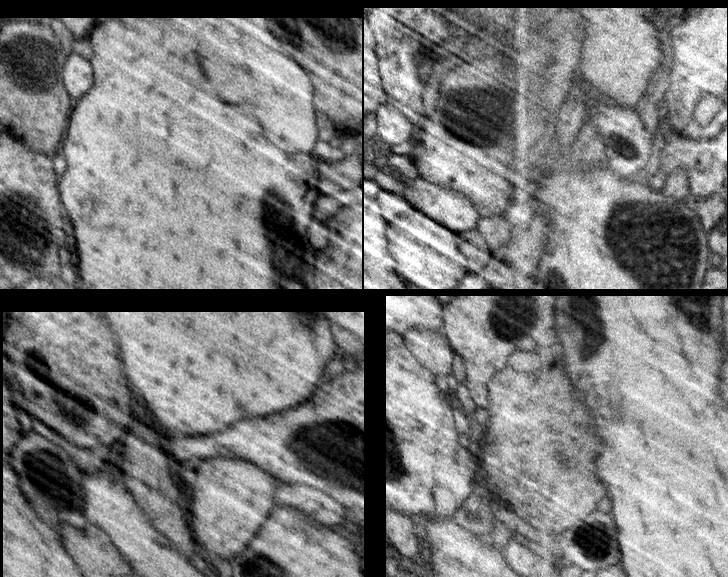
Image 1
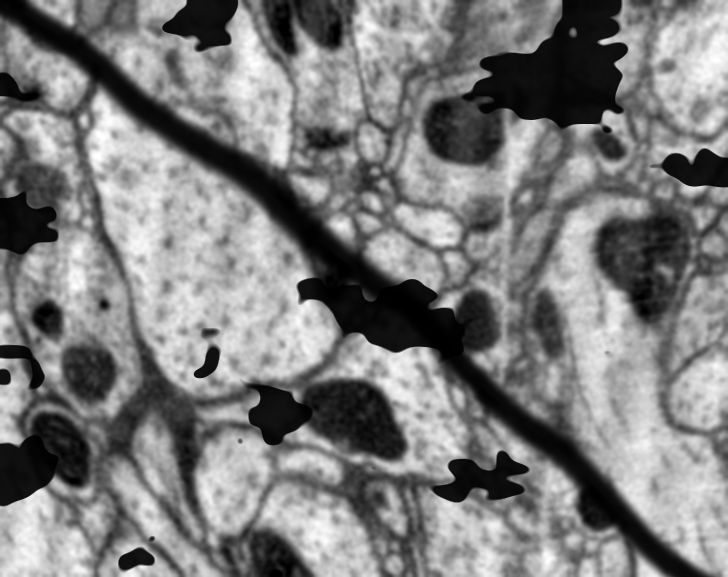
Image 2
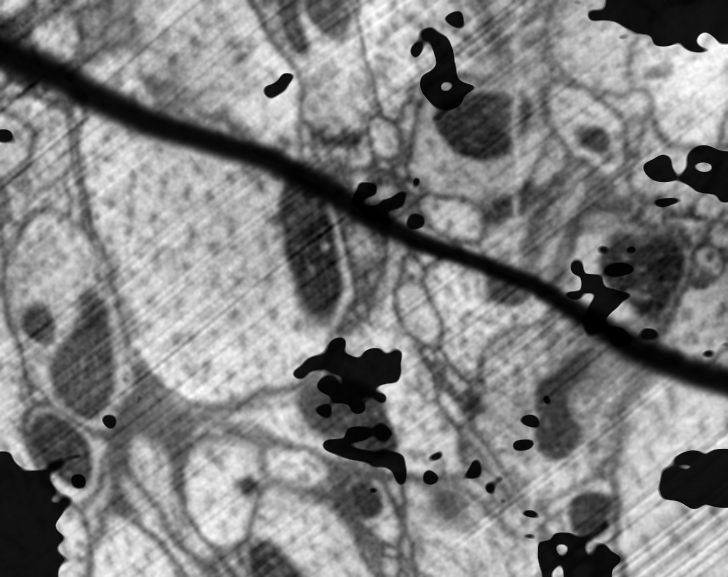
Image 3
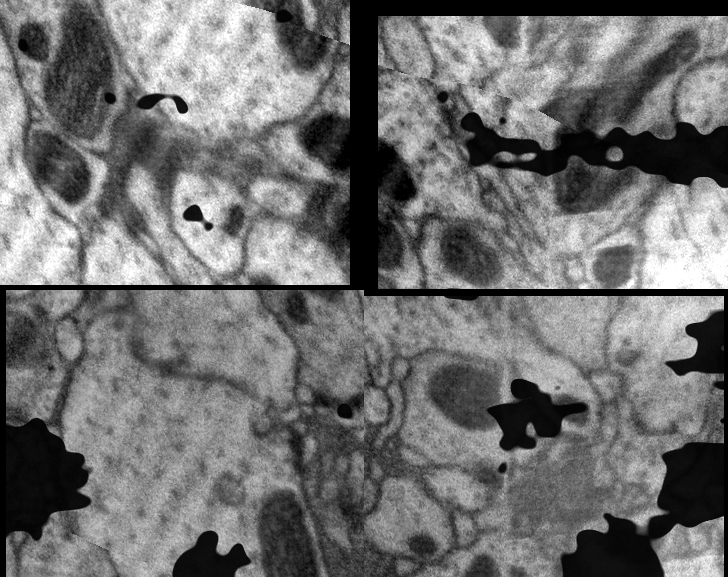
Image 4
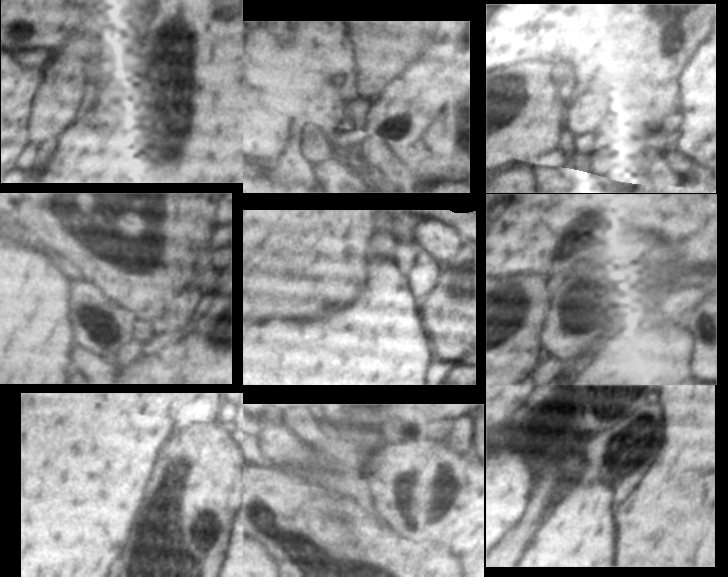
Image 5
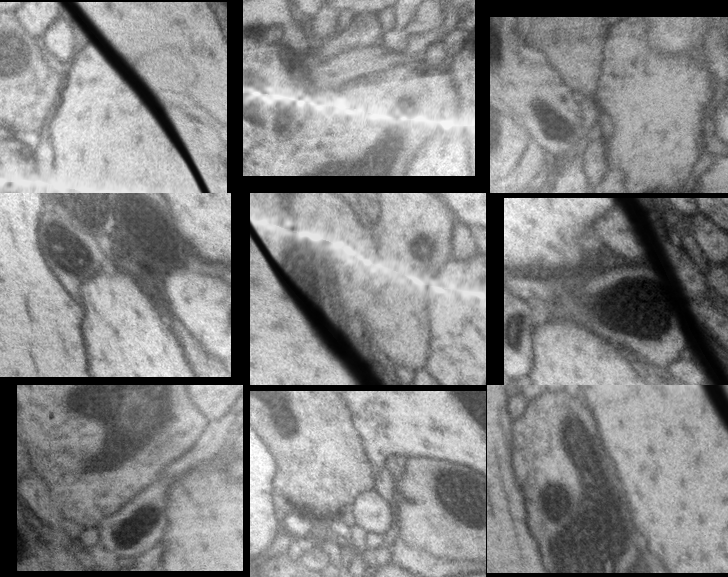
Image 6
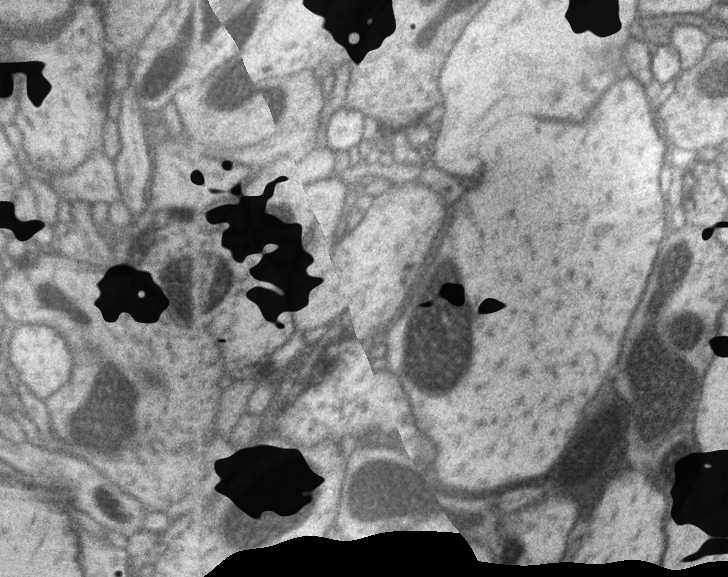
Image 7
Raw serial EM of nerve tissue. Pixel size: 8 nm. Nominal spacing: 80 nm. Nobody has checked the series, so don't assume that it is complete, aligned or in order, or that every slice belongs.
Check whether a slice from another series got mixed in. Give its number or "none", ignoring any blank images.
none

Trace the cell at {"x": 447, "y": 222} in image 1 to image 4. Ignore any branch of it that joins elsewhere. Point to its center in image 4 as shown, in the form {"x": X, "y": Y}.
{"x": 455, "y": 487}

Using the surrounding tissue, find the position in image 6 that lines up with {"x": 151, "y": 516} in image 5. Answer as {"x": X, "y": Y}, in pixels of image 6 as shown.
{"x": 605, "y": 492}

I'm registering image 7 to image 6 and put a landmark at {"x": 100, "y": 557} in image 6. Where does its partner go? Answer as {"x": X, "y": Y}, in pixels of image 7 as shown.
{"x": 153, "y": 540}

